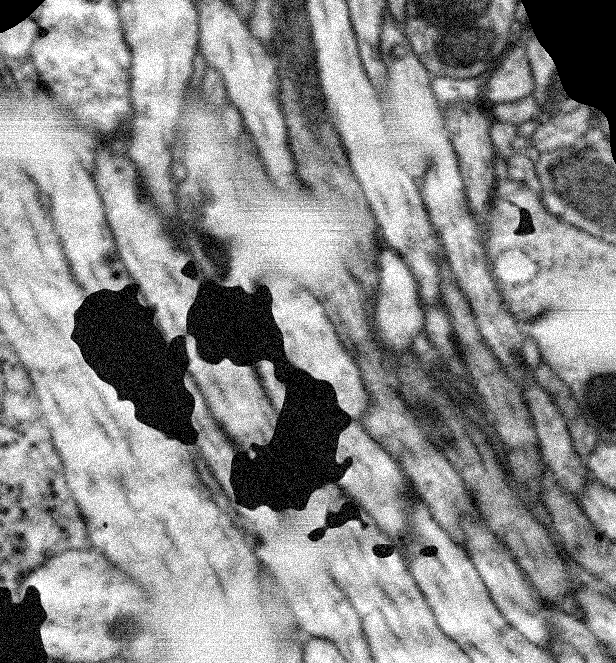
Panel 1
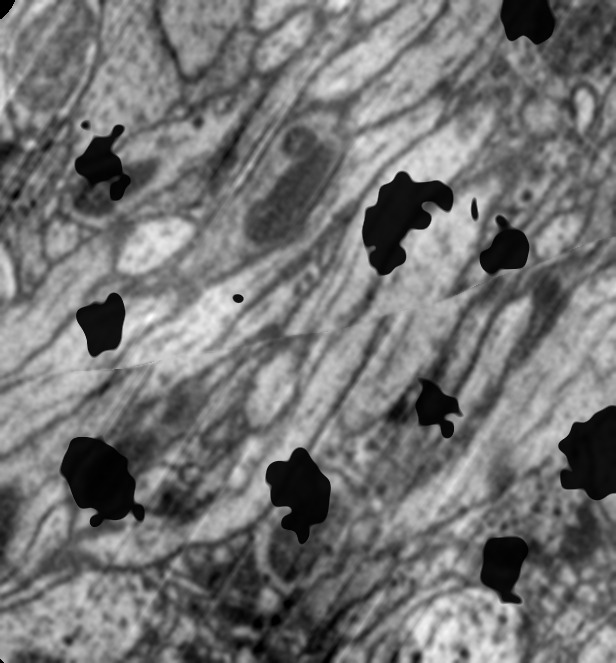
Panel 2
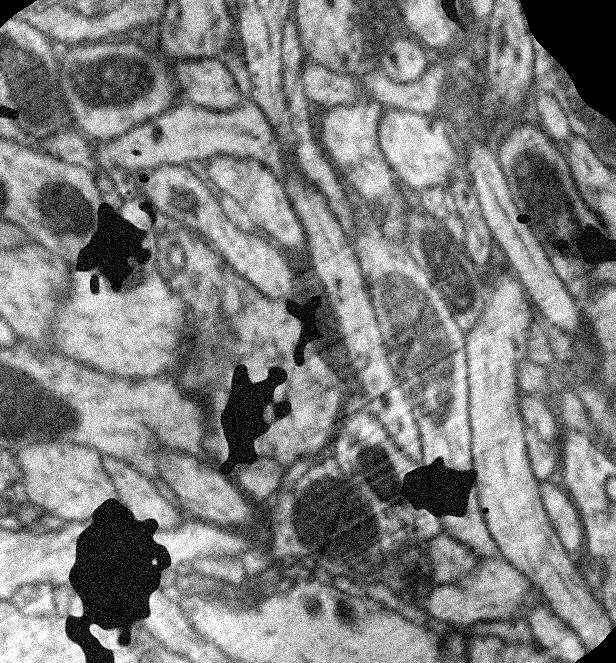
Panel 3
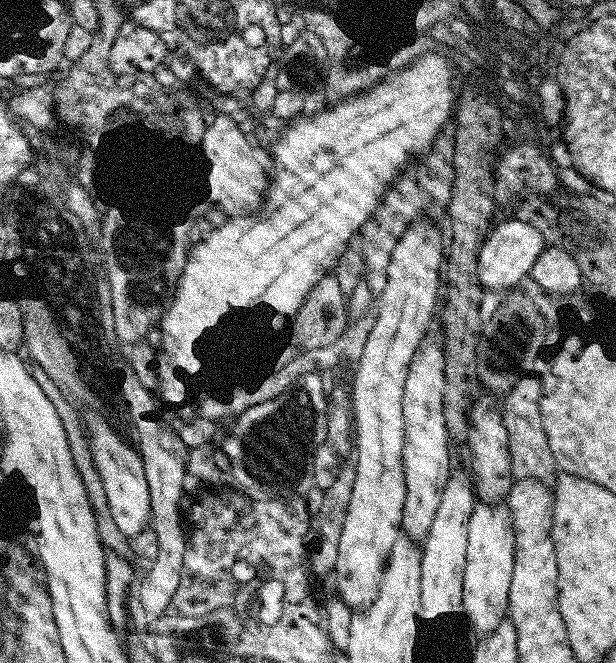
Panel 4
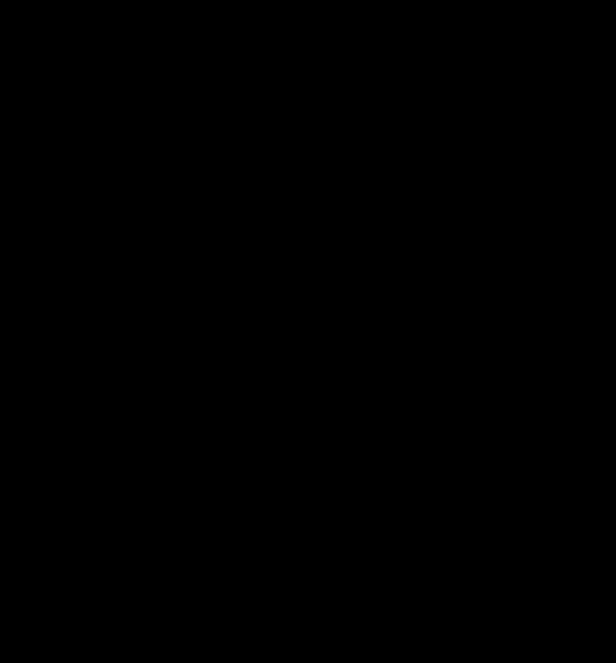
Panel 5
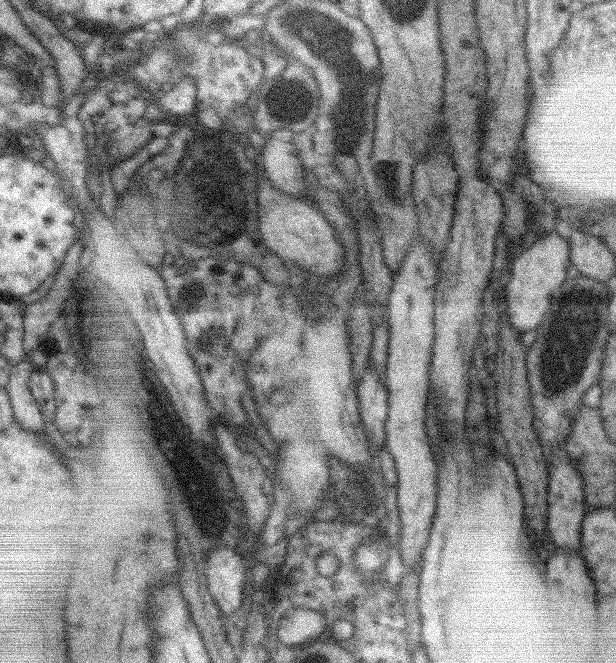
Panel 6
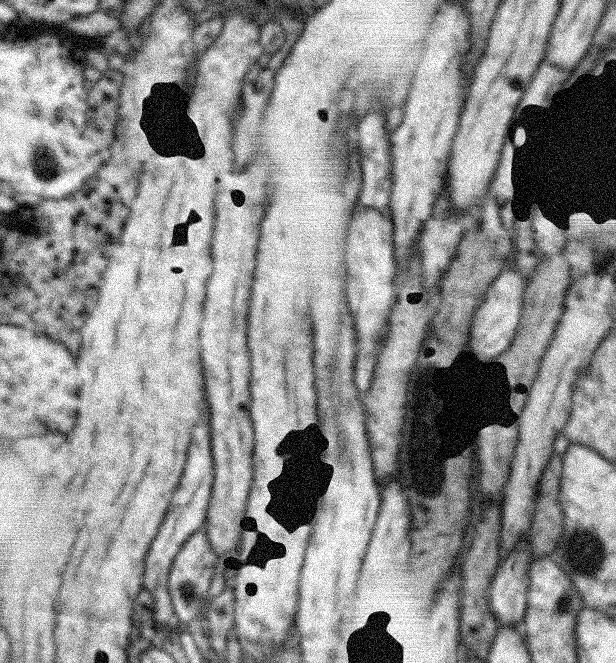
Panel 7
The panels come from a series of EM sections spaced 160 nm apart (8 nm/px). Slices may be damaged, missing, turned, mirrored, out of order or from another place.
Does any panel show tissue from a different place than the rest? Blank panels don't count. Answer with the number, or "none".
3

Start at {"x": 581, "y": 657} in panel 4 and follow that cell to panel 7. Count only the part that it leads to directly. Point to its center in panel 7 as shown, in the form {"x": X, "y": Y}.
{"x": 603, "y": 547}

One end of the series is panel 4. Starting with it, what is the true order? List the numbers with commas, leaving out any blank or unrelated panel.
4, 6, 2, 7, 1

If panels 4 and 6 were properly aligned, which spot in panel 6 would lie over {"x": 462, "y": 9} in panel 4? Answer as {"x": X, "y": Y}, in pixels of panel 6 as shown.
{"x": 436, "y": 19}

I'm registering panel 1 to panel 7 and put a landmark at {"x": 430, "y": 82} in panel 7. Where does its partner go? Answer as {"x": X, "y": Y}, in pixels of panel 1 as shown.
{"x": 244, "y": 115}

